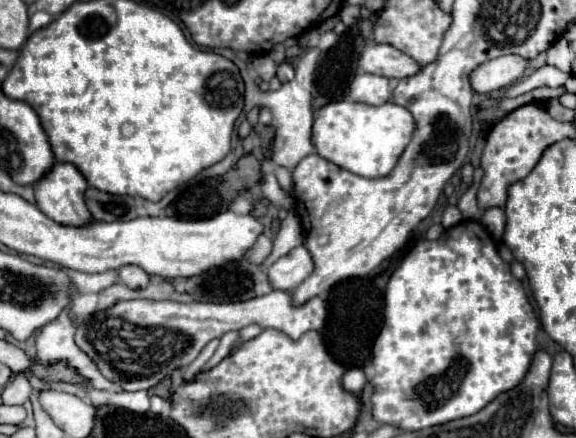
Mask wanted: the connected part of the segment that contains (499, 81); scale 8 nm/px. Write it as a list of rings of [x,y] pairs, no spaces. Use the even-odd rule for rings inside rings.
[[[504,55],[496,57],[488,63],[482,63],[472,71],[472,89],[476,93],[490,93],[498,89],[506,89],[516,83],[524,71],[528,69],[528,59],[520,55]]]

